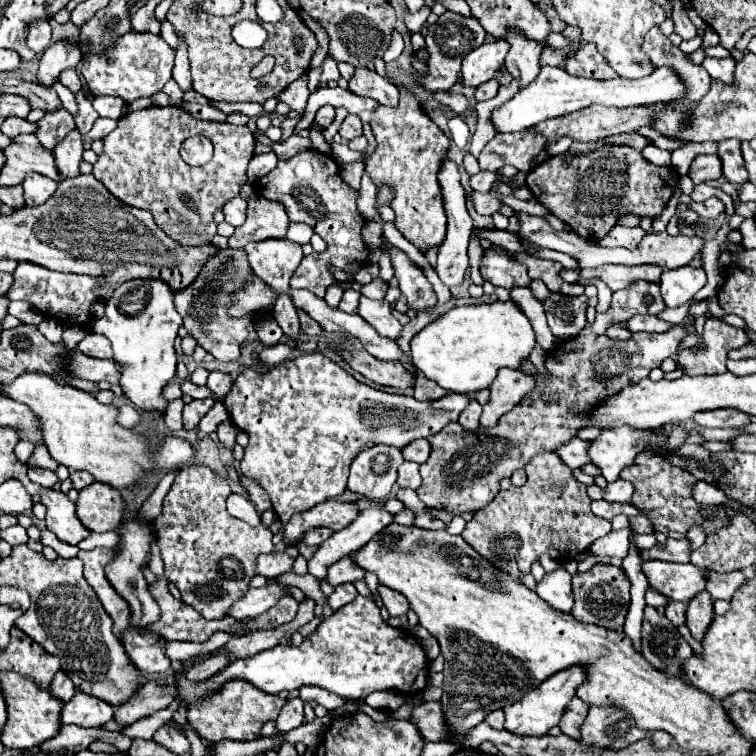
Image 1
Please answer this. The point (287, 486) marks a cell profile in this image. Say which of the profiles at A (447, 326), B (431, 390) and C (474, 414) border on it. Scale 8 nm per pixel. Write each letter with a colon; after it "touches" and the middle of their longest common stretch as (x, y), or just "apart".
A: touches (460, 392)
B: touches (429, 400)
C: touches (464, 408)

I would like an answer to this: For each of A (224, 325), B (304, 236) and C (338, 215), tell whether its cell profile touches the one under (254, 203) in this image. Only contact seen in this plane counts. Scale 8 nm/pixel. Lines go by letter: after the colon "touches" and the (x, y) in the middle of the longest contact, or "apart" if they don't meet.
A: touches (235, 247)
B: touches (287, 229)
C: touches (275, 201)

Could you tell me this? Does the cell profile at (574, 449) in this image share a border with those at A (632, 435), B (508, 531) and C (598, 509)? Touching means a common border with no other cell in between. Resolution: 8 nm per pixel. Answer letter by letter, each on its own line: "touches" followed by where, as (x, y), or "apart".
A: touches (588, 452)
B: touches (562, 461)
C: apart

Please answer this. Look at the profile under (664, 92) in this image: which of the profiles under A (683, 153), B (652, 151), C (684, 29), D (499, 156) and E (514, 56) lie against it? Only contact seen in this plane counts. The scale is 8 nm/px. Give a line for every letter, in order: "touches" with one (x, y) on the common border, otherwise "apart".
A: apart
B: apart
C: apart
D: touches (511, 132)
E: touches (534, 78)

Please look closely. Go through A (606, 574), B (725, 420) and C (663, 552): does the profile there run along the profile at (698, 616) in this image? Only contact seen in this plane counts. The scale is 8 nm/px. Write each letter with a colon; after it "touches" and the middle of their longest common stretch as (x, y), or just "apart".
A: apart
B: apart
C: apart

